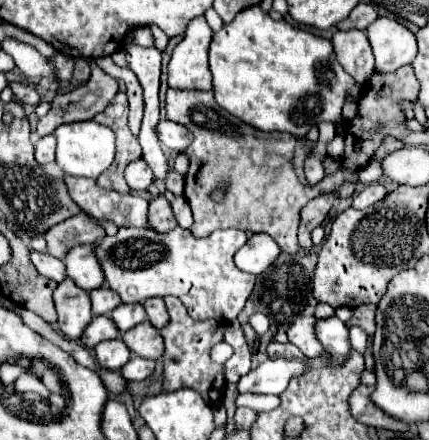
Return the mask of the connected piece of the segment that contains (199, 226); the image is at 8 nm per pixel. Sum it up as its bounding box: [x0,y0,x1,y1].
[165,88,357,254]

